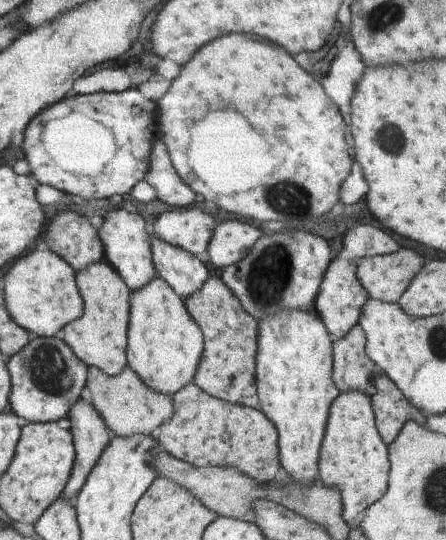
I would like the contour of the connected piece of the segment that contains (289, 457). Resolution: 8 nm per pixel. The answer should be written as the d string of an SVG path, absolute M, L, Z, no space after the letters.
M280 310L258 320L256 386L261 411L277 426L279 461L292 482L312 484L318 477L318 458L328 424L328 412L340 391L333 381L333 339L322 320L310 311Z

